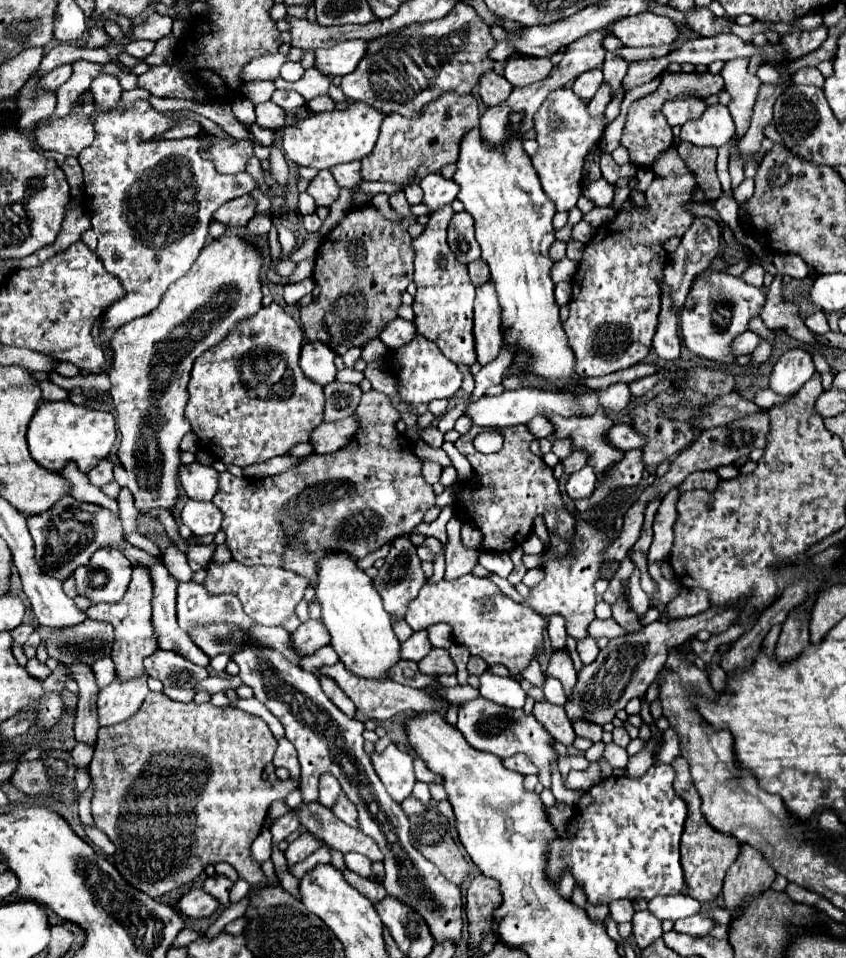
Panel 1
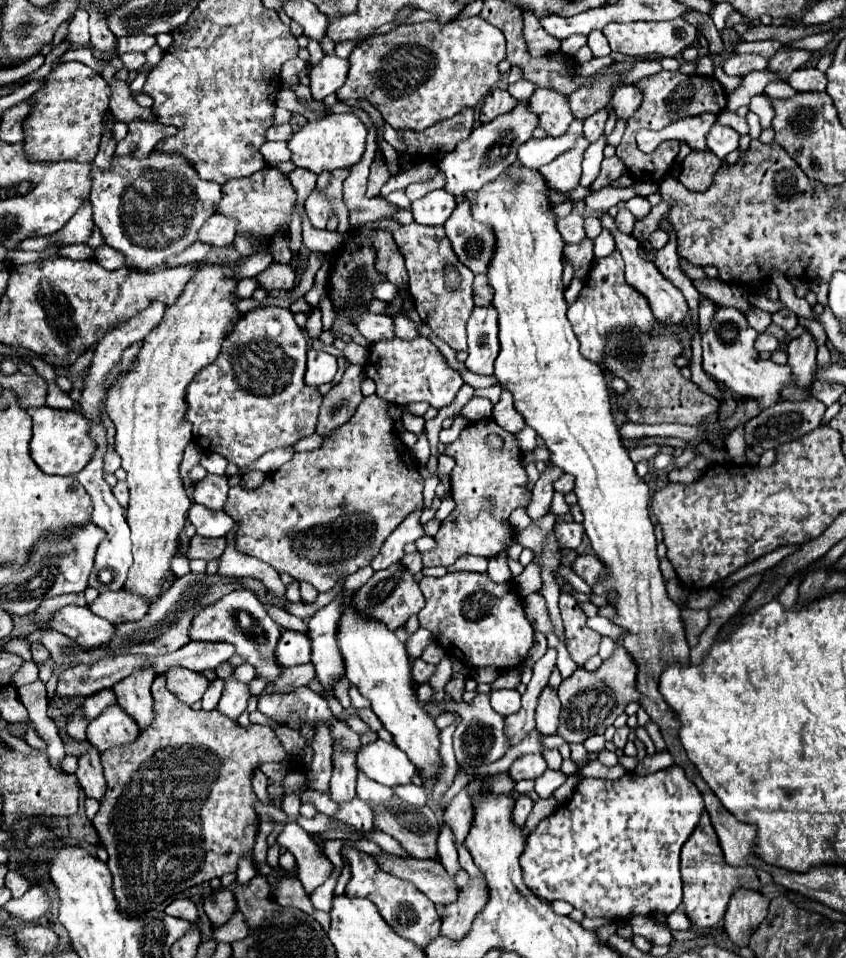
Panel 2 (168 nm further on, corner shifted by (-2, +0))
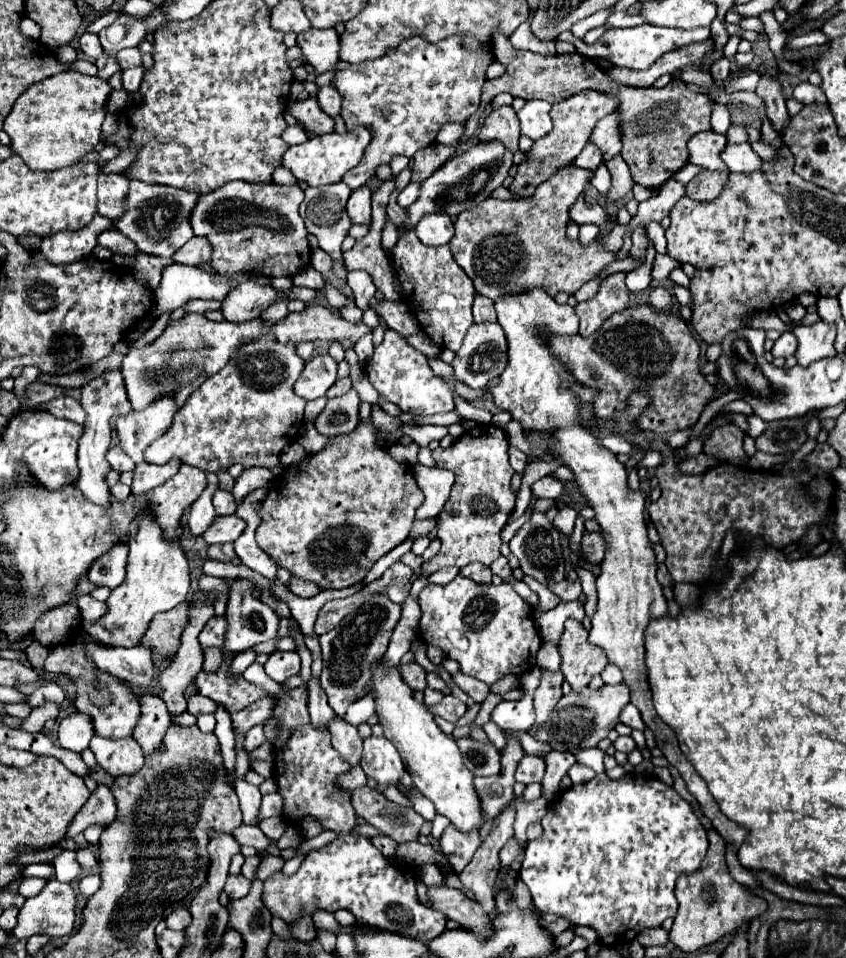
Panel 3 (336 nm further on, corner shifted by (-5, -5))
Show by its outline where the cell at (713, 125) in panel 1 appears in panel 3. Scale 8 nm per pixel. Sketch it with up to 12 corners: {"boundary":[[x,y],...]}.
{"boundary":[[750,143],[726,145],[724,163],[732,173],[754,173],[762,159]]}

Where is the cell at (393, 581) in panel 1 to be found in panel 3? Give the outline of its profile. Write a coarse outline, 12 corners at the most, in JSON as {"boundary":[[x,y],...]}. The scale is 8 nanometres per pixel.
{"boundary":[[374,595],[320,635],[336,715],[362,699],[402,607]]}

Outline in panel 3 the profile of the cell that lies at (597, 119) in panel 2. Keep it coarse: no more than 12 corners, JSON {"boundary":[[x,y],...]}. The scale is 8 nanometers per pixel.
{"boundary":[[586,143],[574,161],[576,167],[596,171],[602,163],[600,151]]}

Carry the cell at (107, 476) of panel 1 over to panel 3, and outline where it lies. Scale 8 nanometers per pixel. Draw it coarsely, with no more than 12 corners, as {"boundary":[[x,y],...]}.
{"boundary":[[120,445],[106,453],[110,467],[118,473],[134,471],[134,461]]}

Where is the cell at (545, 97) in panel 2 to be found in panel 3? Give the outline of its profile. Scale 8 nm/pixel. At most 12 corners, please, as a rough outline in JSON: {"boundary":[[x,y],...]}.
{"boundary":[[526,101],[518,111],[522,135],[542,139],[550,129],[550,103]]}

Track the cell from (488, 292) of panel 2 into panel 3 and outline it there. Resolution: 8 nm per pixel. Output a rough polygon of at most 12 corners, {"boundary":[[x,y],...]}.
{"boundary":[[476,295],[474,323],[496,323],[494,303]]}

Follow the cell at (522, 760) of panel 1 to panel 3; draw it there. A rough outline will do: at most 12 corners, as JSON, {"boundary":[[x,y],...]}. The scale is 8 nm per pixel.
{"boundary":[[524,755],[516,769],[516,781],[526,785],[544,777],[542,757]]}

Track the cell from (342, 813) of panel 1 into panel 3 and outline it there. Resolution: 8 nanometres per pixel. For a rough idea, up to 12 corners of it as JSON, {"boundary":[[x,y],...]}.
{"boundary":[[334,717],[332,747],[356,765],[362,757],[358,729]]}

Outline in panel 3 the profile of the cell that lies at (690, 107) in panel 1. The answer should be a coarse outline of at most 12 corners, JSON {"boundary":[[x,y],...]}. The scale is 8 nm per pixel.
{"boundary":[[694,135],[688,143],[690,163],[708,171],[726,171],[720,157],[724,135]]}

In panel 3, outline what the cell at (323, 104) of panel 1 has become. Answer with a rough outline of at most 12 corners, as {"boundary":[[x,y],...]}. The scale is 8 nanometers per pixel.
{"boundary":[[370,189],[352,191],[346,211],[352,223],[370,223]]}

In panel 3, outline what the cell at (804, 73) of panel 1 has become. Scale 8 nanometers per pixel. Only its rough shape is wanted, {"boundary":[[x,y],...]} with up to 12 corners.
{"boundary":[[800,83],[794,89],[794,99],[802,105],[826,103],[820,87]]}

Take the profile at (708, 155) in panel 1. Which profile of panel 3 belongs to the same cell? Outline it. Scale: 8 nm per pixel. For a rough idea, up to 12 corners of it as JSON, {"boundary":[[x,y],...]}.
{"boundary":[[704,171],[686,185],[686,197],[714,201],[728,175]]}

